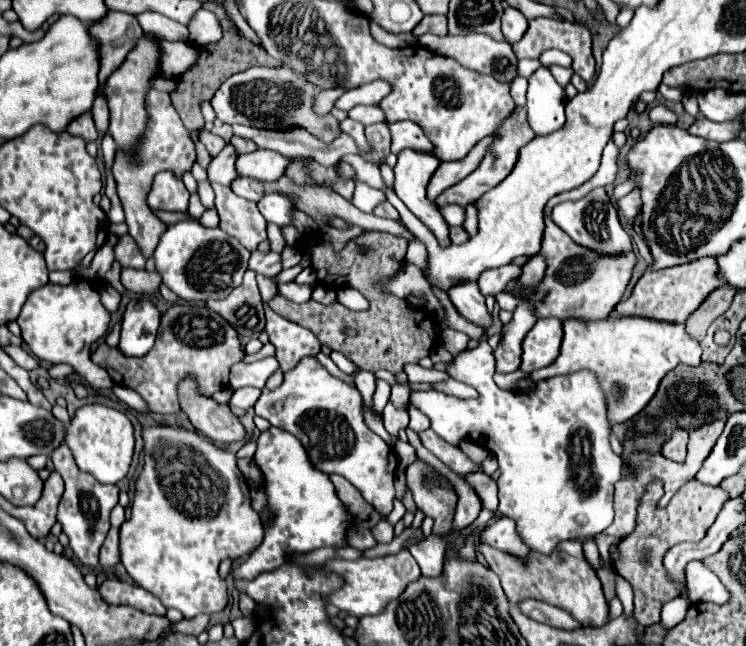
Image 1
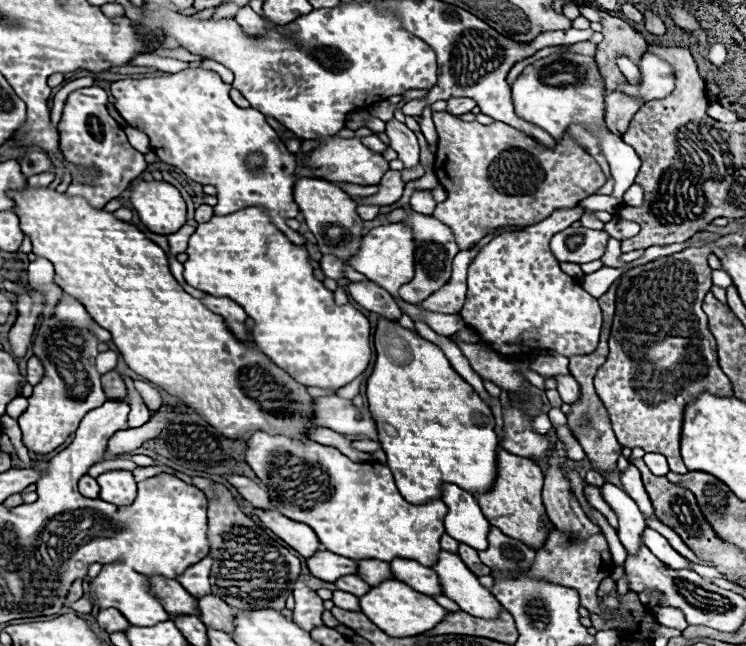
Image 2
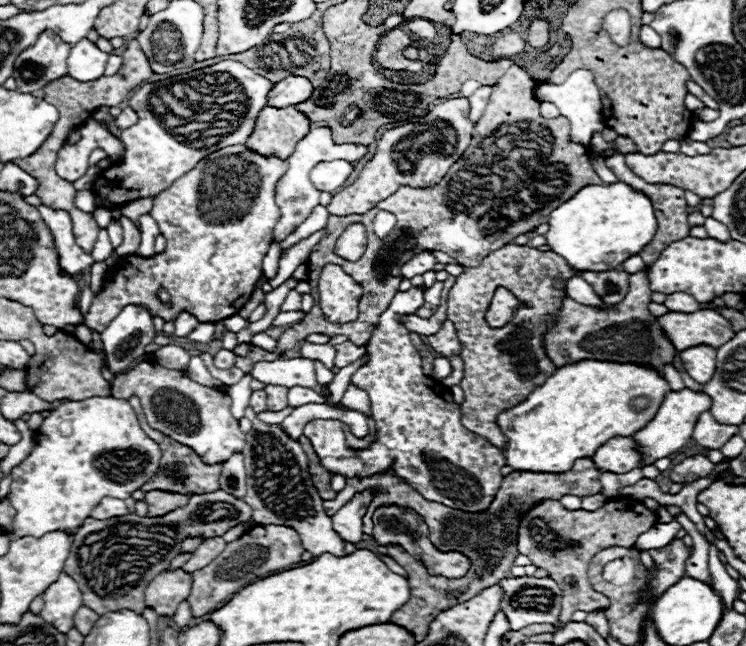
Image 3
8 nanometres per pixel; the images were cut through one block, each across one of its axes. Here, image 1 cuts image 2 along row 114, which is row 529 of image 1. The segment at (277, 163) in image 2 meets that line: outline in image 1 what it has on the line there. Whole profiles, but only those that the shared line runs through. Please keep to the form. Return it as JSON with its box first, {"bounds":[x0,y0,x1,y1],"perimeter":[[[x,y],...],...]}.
{"bounds":[120,426,264,618],"perimeter":[[[166,426],[144,428],[144,454],[146,464],[136,482],[136,494],[130,506],[130,518],[120,530],[122,564],[130,578],[144,590],[156,594],[166,608],[176,608],[184,618],[196,614],[222,612],[228,602],[226,582],[218,576],[218,566],[226,558],[248,556],[260,546],[264,526],[260,516],[250,508],[250,492],[246,478],[242,476],[236,456],[218,450],[206,438],[198,438],[196,432]]]}

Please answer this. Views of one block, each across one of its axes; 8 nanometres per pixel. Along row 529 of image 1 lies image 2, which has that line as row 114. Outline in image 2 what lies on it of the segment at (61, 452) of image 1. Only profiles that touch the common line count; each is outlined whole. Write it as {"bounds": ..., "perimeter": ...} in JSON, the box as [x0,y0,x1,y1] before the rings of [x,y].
{"bounds":[58,86,146,210],"perimeter":[[[88,86],[88,88],[78,88],[68,94],[66,104],[64,104],[64,114],[62,120],[58,122],[60,130],[60,148],[62,154],[68,162],[80,164],[84,168],[98,168],[100,178],[96,180],[94,186],[84,186],[78,182],[72,182],[68,190],[64,192],[66,196],[80,196],[86,198],[88,204],[96,210],[104,208],[106,202],[118,198],[124,190],[128,190],[130,182],[138,178],[146,170],[144,154],[134,150],[120,124],[108,114],[106,110],[108,96],[100,86]]]}

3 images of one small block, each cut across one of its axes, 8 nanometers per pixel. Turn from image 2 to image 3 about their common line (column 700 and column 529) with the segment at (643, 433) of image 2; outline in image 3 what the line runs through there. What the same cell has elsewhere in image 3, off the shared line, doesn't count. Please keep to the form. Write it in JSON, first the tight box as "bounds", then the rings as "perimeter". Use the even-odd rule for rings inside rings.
{"bounds":[448,242,574,448],"perimeter":[[[510,242],[488,254],[480,266],[464,268],[448,294],[448,320],[454,322],[462,346],[460,358],[464,360],[464,378],[460,382],[460,388],[466,394],[466,400],[460,404],[462,424],[488,438],[498,448],[504,448],[506,438],[500,434],[496,416],[504,408],[512,408],[524,400],[528,392],[544,384],[544,380],[556,370],[544,352],[544,340],[538,338],[542,338],[546,328],[552,326],[556,308],[560,308],[560,298],[566,296],[562,284],[572,276],[574,272],[564,264],[564,260],[560,260],[560,256],[554,256],[554,252],[540,252]],[[498,286],[508,288],[526,302],[528,308],[520,308],[508,326],[494,330],[484,322],[484,318]]]}

